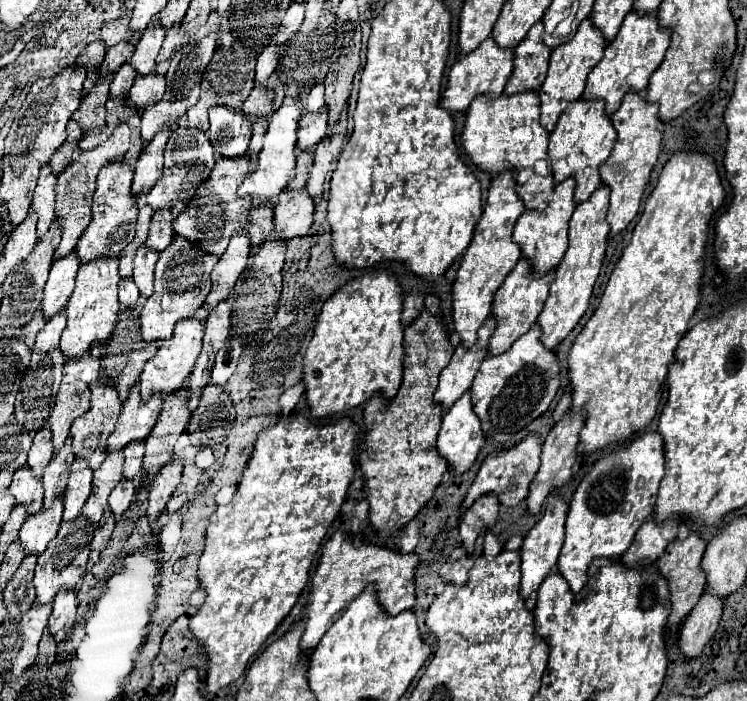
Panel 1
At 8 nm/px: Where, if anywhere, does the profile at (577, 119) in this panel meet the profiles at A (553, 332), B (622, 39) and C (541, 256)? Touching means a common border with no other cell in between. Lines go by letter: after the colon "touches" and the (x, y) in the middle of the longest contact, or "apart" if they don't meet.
A: touches (590, 196)
B: touches (598, 99)
C: touches (573, 189)

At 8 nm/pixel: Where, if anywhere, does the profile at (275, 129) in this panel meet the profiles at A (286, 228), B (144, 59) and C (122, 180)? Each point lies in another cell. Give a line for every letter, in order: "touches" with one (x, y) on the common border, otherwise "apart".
A: touches (278, 195)
B: apart
C: apart

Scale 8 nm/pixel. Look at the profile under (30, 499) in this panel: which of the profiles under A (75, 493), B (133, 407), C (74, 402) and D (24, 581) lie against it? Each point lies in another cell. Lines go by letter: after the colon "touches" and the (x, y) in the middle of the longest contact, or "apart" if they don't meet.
A: apart
B: apart
C: apart
D: apart

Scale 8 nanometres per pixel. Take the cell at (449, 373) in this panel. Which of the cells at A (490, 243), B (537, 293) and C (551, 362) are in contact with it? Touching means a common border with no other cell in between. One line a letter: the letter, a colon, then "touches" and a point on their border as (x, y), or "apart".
A: touches (476, 335)
B: touches (492, 333)
C: touches (477, 371)

